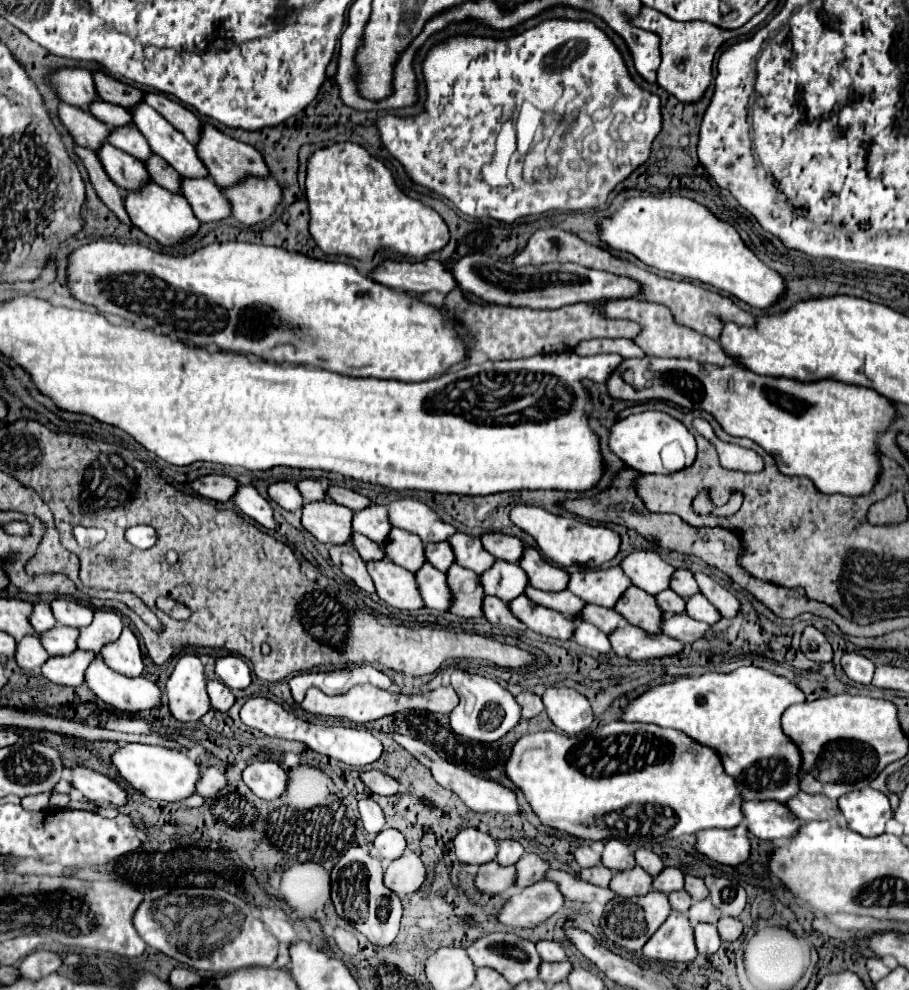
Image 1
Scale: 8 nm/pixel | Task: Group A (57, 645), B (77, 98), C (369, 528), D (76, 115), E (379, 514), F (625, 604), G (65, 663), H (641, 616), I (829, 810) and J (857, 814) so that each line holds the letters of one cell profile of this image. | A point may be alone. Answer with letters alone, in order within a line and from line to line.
A
B
C E
D
F H
G
I
J

